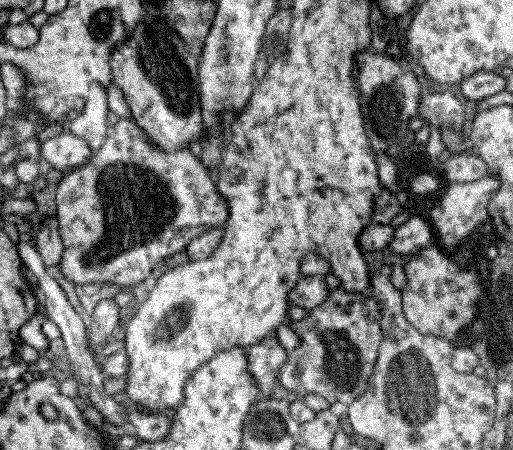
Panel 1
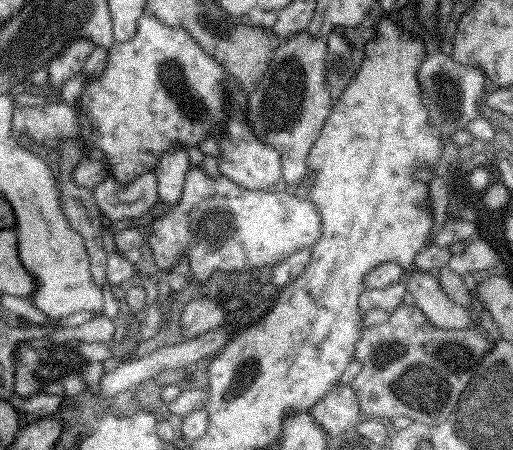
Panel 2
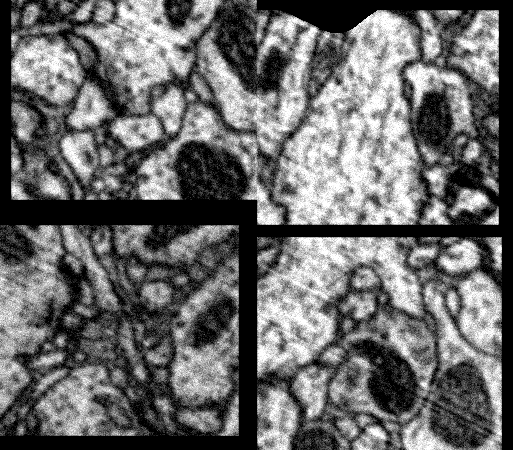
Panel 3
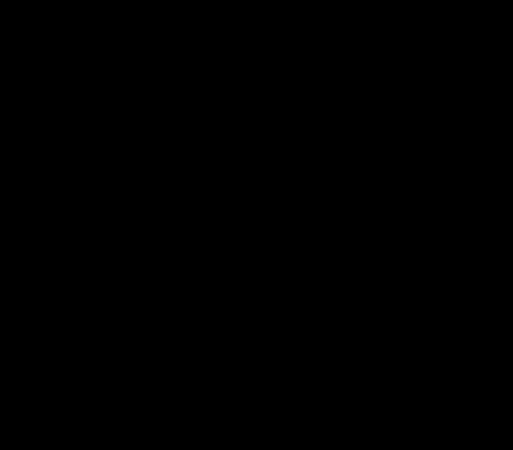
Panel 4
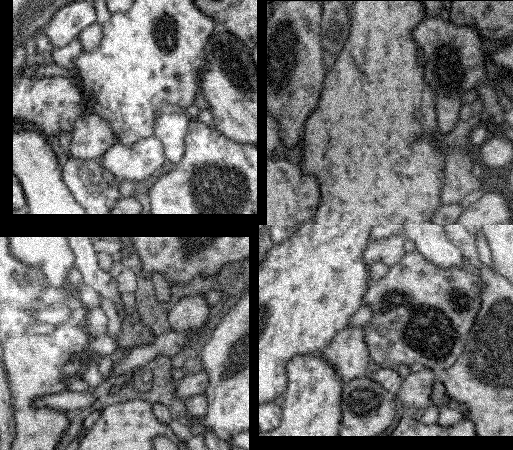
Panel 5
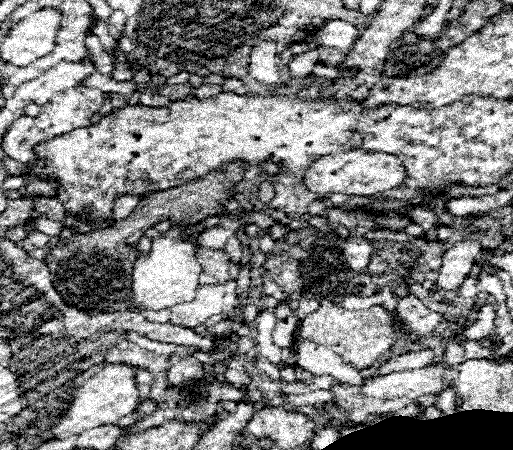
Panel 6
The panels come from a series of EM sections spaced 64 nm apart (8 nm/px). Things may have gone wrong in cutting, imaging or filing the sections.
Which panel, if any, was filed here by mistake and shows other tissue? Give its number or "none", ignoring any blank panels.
6

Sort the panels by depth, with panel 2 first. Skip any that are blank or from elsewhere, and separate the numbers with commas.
2, 5, 3, 1

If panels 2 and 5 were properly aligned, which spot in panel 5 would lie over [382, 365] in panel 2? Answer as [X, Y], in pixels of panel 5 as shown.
[386, 314]

